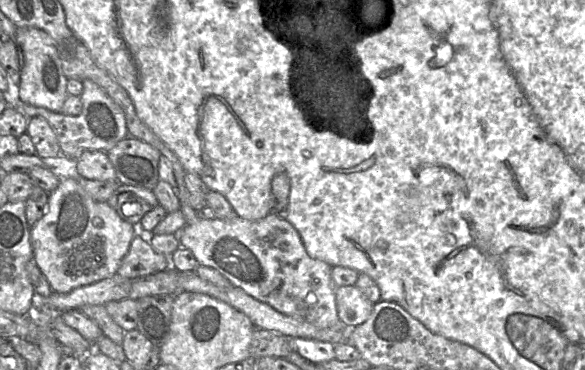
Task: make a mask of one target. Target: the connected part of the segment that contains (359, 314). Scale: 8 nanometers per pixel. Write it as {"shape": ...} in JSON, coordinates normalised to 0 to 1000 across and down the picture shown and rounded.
{"shape":[[[602,770],[576,776],[574,830],[579,862],[593,886],[603,886],[631,859],[639,822],[609,770]]]}

